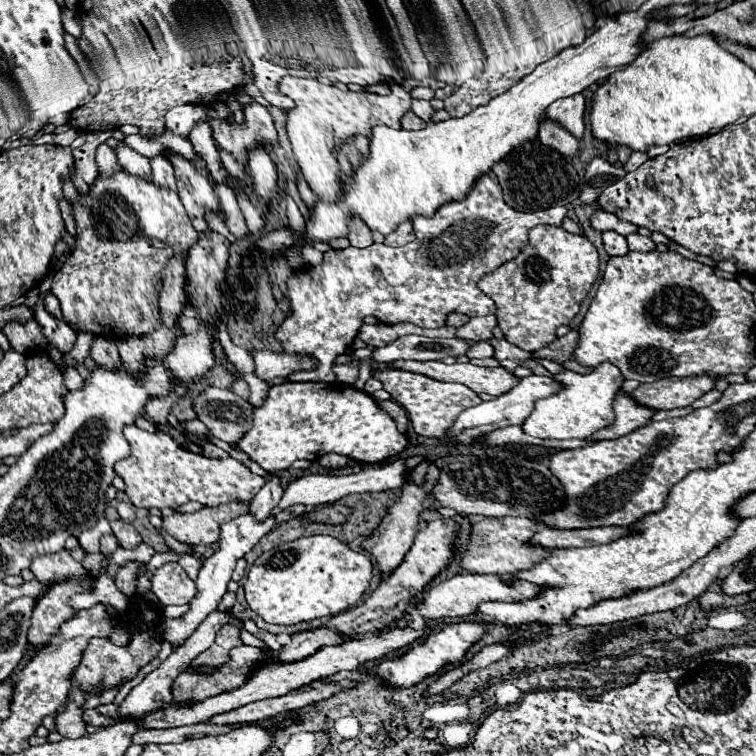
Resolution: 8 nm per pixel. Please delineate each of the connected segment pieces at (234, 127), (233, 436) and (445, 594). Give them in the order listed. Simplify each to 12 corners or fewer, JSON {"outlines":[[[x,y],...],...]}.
{"outlines":[[[251,102],[245,122],[213,120],[213,138],[239,164],[277,140],[271,114]],[[205,388],[193,408],[211,434],[235,444],[253,426],[251,404]],[[457,574],[425,592],[413,610],[427,622],[463,618],[479,602],[531,598],[491,574]]]}

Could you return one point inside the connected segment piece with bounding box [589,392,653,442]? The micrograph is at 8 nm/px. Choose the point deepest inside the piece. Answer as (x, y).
(630, 416)

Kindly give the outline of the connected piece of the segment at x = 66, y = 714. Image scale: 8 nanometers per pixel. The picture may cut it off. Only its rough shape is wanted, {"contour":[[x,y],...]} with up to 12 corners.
{"contour":[[77,684],[67,704],[55,712],[55,728],[63,738],[85,734],[83,704],[89,692]]}

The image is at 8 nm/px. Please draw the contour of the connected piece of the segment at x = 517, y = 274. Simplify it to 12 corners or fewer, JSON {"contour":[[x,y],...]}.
{"contour":[[535,226],[477,286],[537,352],[599,276],[585,236]]}

